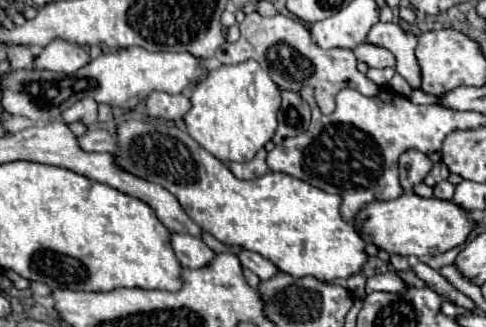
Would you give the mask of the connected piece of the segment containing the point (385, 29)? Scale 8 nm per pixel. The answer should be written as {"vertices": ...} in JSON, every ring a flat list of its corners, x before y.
{"vertices":[[377,23,371,27,367,43,389,49,397,59,397,65,395,65,397,73,403,75,413,89,421,87,419,63,415,59,417,37,411,31,403,29,397,23]]}

